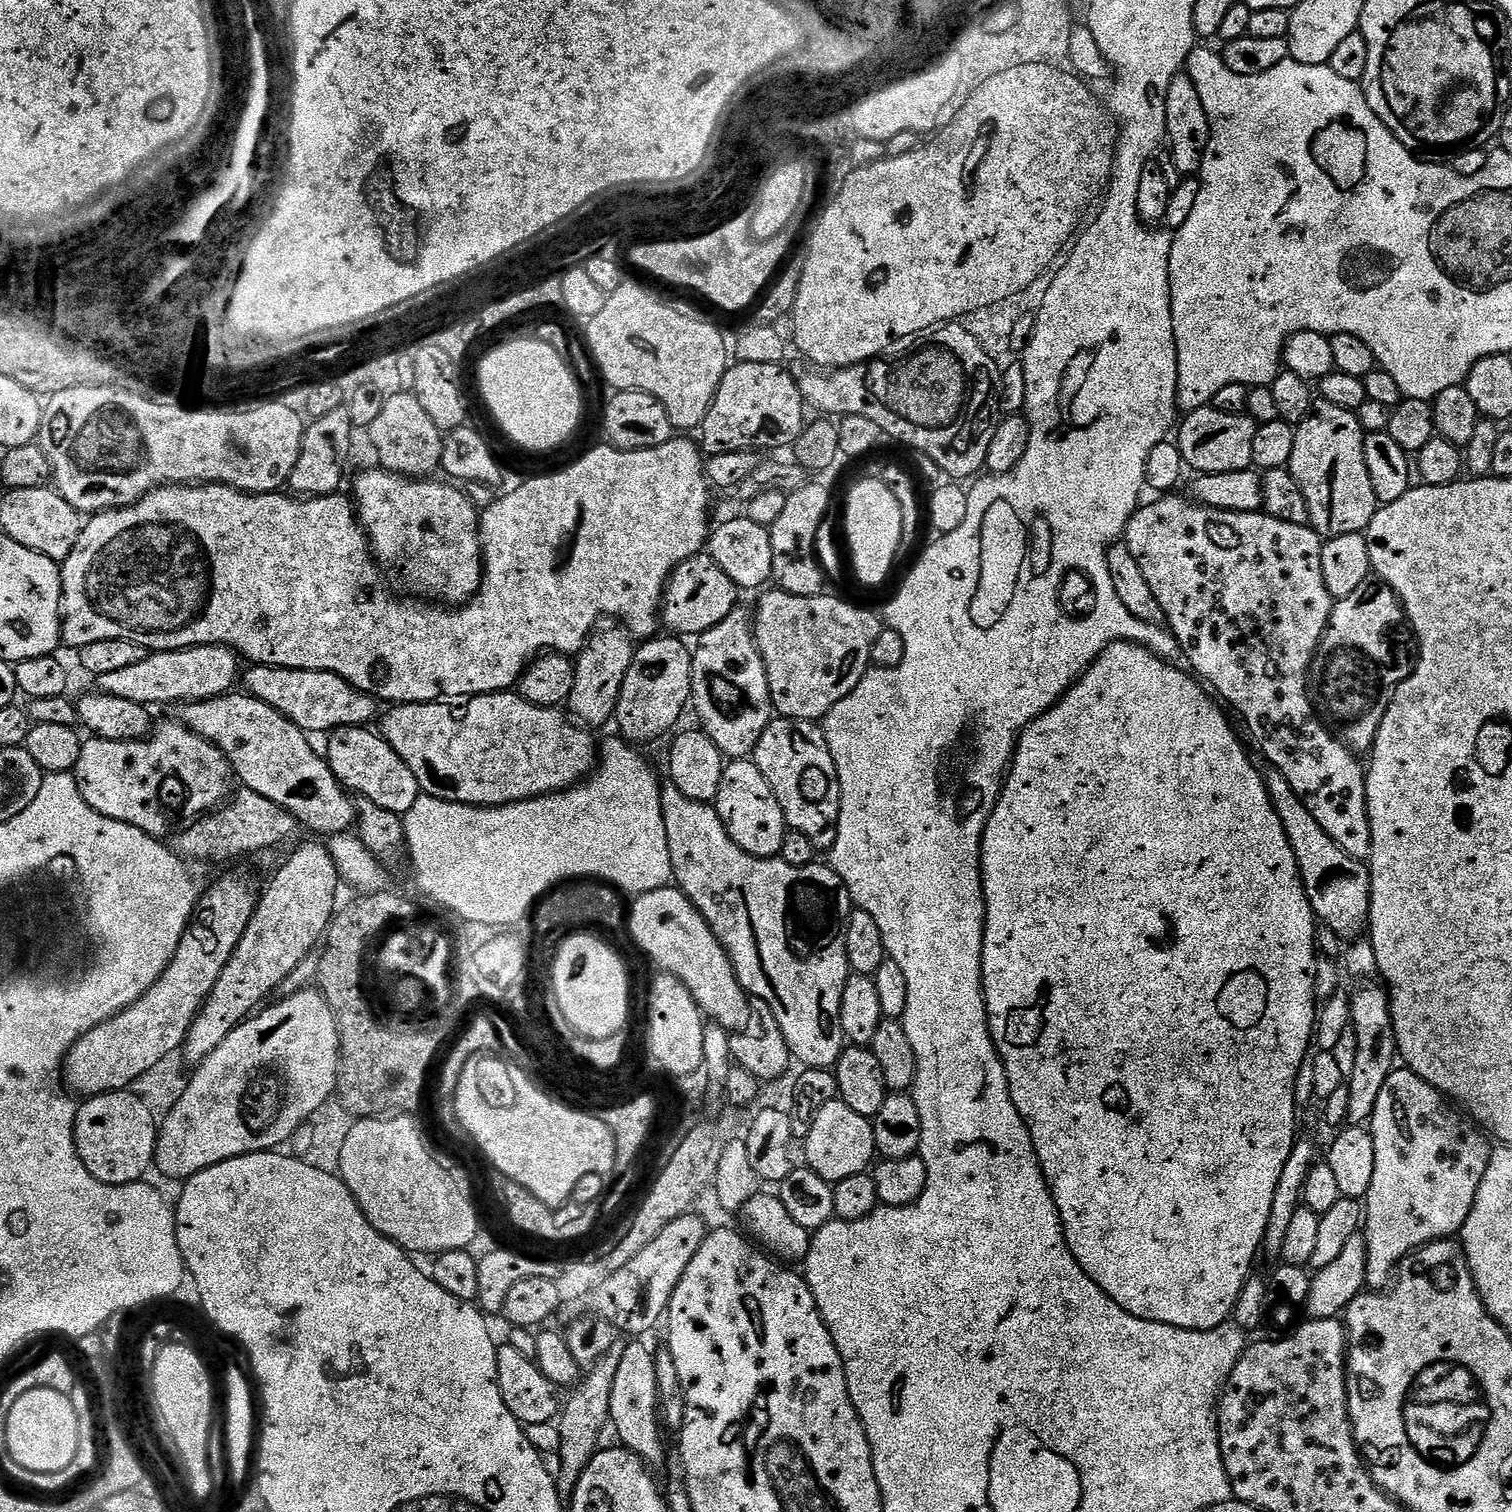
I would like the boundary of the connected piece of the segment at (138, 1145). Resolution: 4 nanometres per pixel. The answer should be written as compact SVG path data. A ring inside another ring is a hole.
M125 1090L87 1097L77 1107L76 1149L82 1166L103 1184L139 1184L154 1168L158 1120L149 1107Z

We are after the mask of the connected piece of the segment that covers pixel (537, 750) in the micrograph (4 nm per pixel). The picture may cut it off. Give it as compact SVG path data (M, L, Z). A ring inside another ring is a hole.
M516 690L491 692L485 696L473 696L465 704L468 704L465 708L456 708L460 706L453 706L448 702L398 704L389 707L387 709L389 712L385 716L383 713L379 717L379 735L384 737L384 741L398 754L398 758L402 758L402 762L406 762L406 766L410 766L410 774L414 774L414 778L418 778L418 786L423 795L442 798L446 802L473 804L479 808L497 808L503 804L513 804L514 802L529 800L535 796L549 796L552 792L562 792L566 788L575 788L581 780L592 775L598 763L598 740L592 737L595 735L587 727L573 722L567 715L564 717L560 708L543 708L537 704L532 704Z

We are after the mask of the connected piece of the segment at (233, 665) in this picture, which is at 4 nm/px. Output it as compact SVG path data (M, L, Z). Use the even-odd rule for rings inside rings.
M218 644L183 648L177 652L152 652L135 666L126 666L122 670L114 670L111 674L102 674L98 677L98 688L111 696L126 698L126 702L145 706L176 706L190 700L209 700L233 691L242 672L239 663L241 664L241 661L237 653L231 648L221 648Z

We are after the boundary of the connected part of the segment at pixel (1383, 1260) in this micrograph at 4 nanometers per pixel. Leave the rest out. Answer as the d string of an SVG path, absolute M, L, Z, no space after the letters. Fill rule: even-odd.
M1406 1066L1397 1067L1386 1078L1386 1086L1382 1086L1382 1094L1378 1094L1378 1102L1374 1106L1370 1131L1374 1138L1374 1182L1370 1182L1370 1190L1362 1204L1362 1235L1366 1242L1367 1287L1372 1290L1383 1290L1389 1287L1390 1281L1404 1257L1412 1255L1416 1249L1423 1248L1426 1244L1431 1244L1433 1240L1447 1240L1463 1230L1466 1218L1470 1218L1470 1210L1474 1206L1478 1186L1482 1186L1482 1174L1486 1174L1486 1166L1492 1157L1493 1145L1490 1143L1489 1137L1471 1119L1461 1115L1455 1107L1450 1106L1449 1101L1440 1091L1427 1084L1422 1078L1418 1078L1418 1074L1414 1074Z

